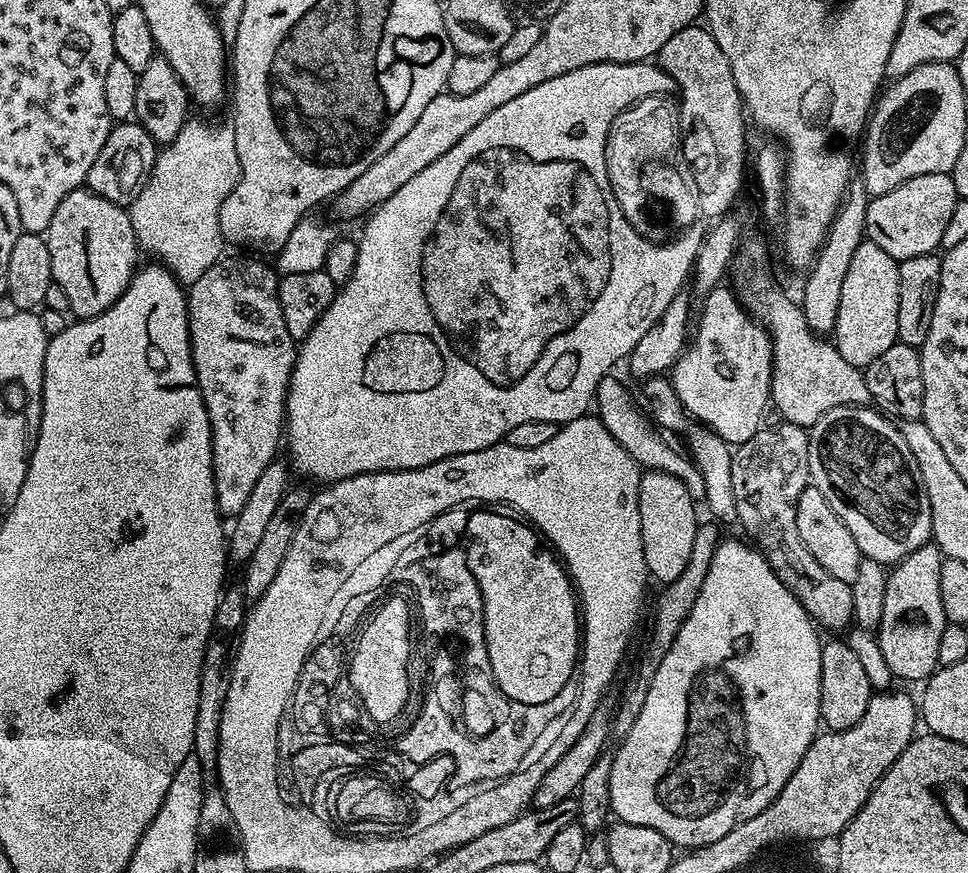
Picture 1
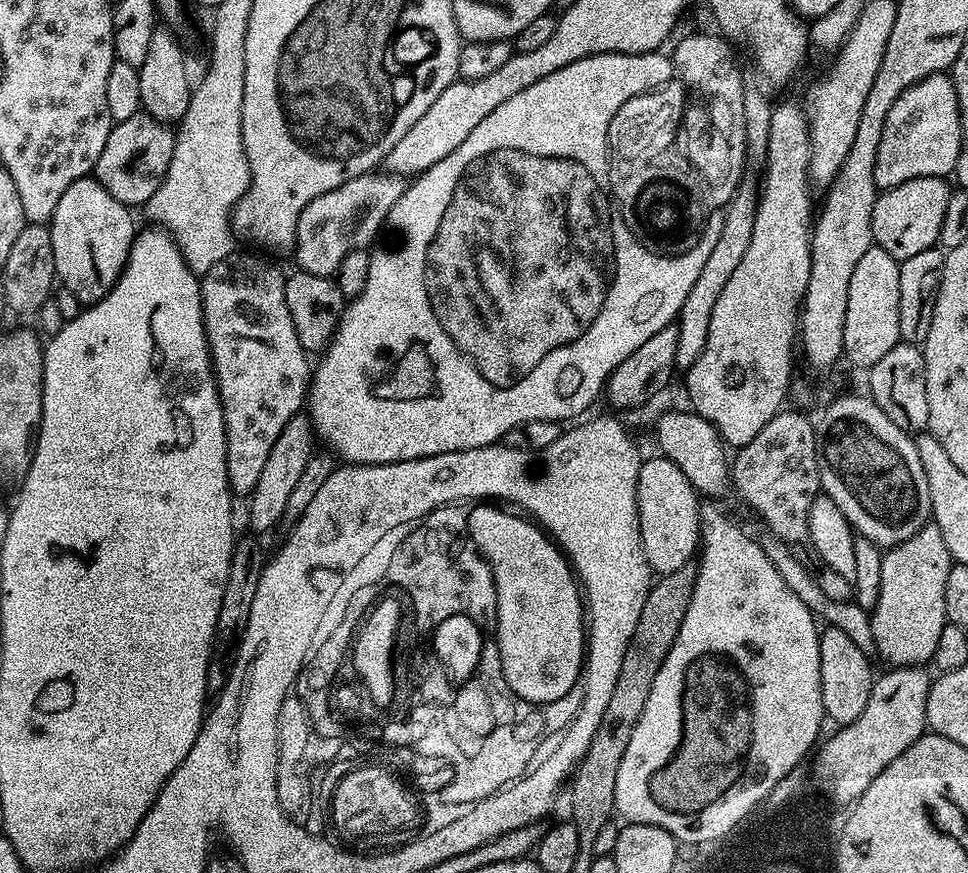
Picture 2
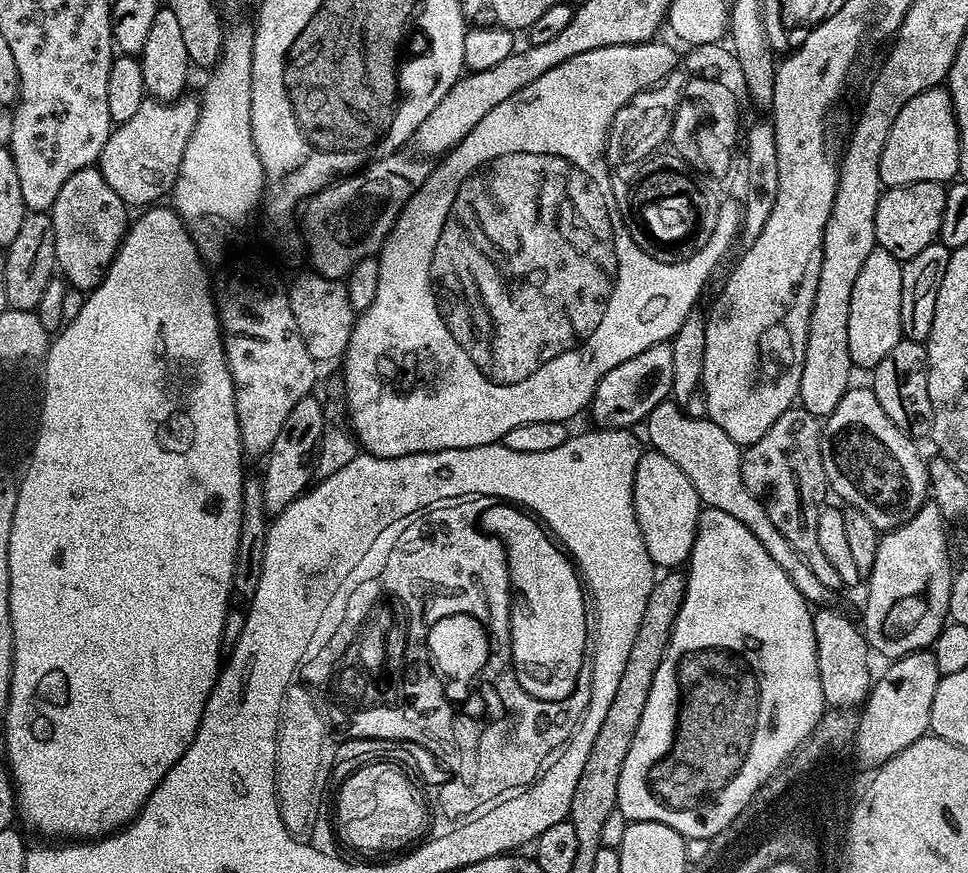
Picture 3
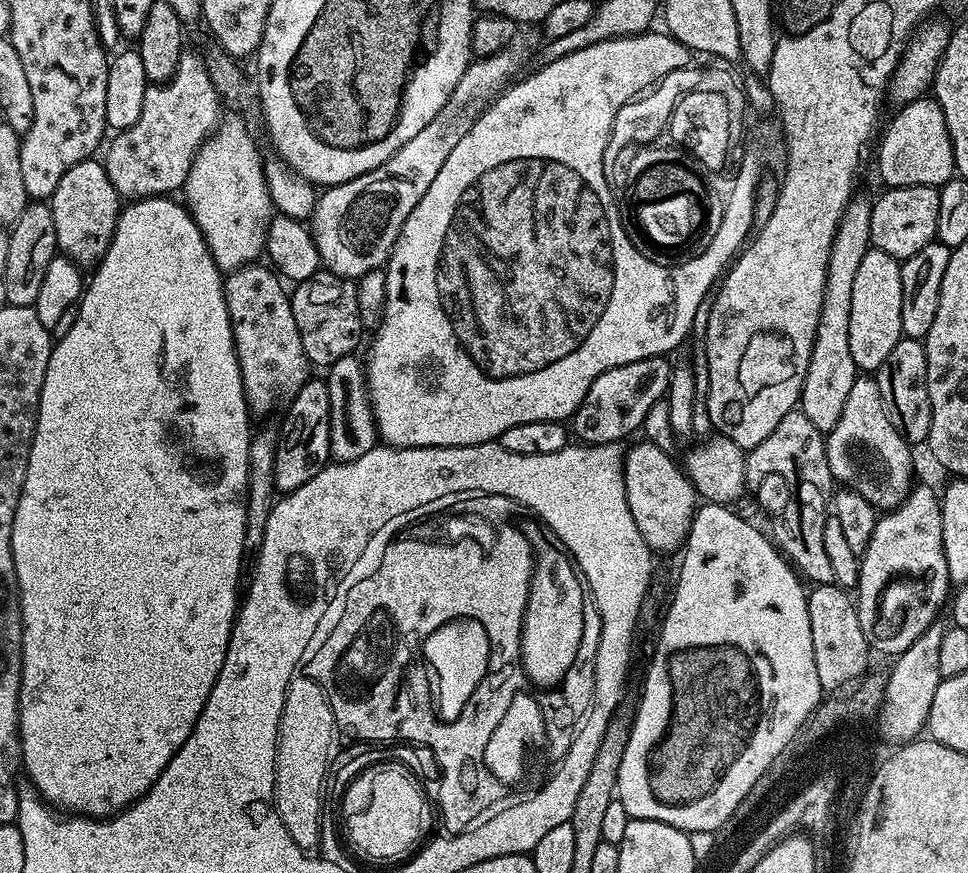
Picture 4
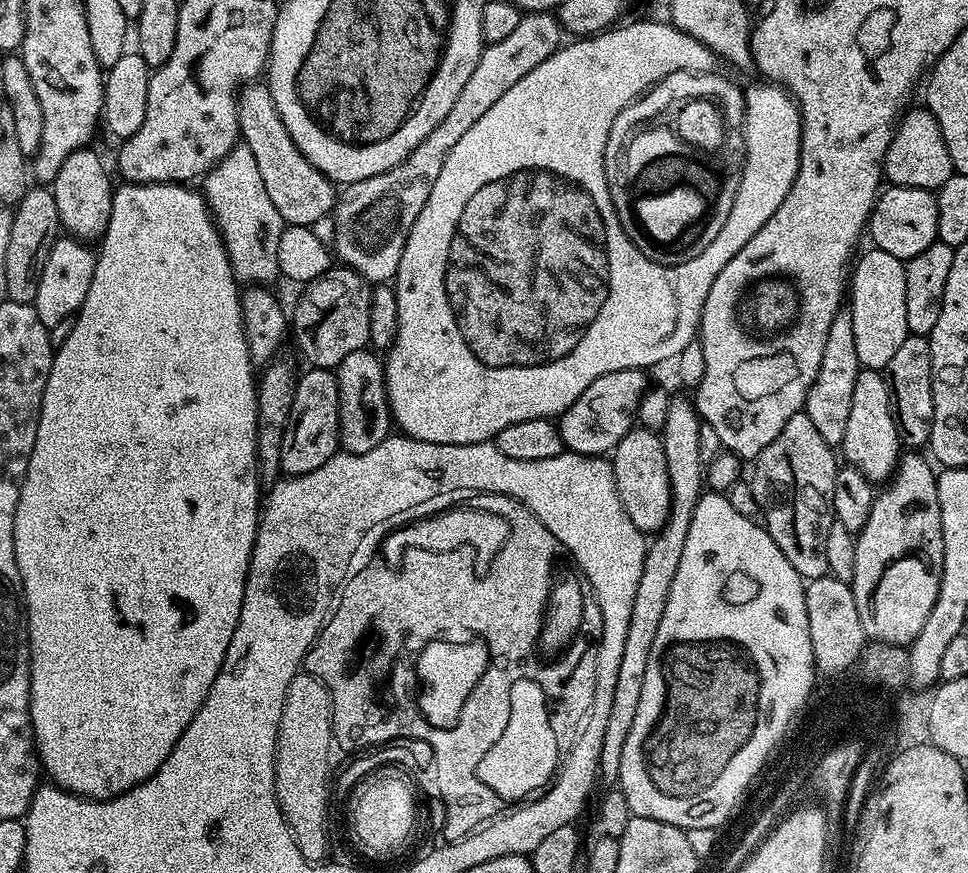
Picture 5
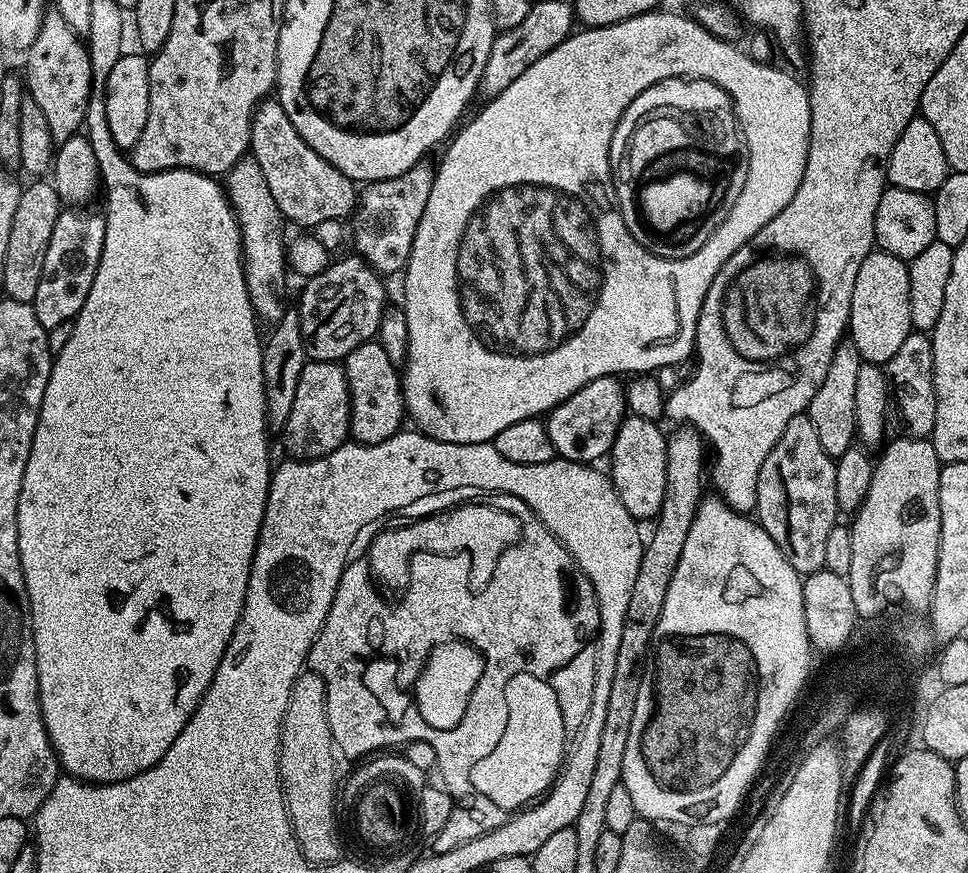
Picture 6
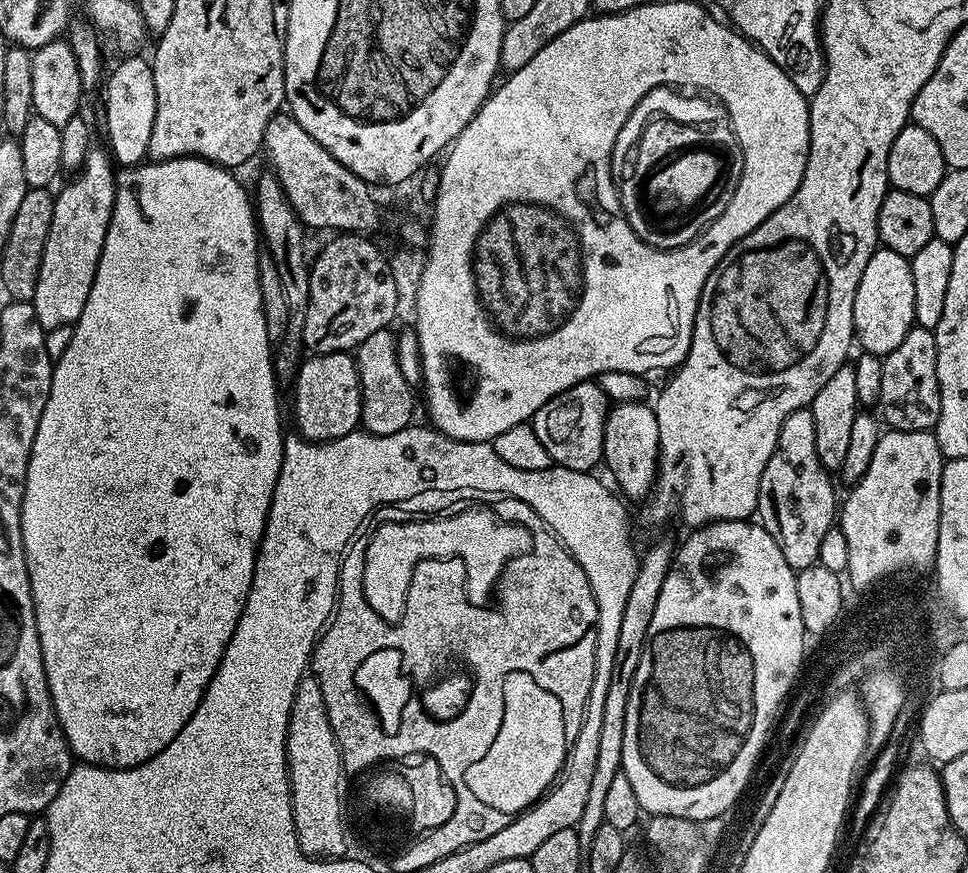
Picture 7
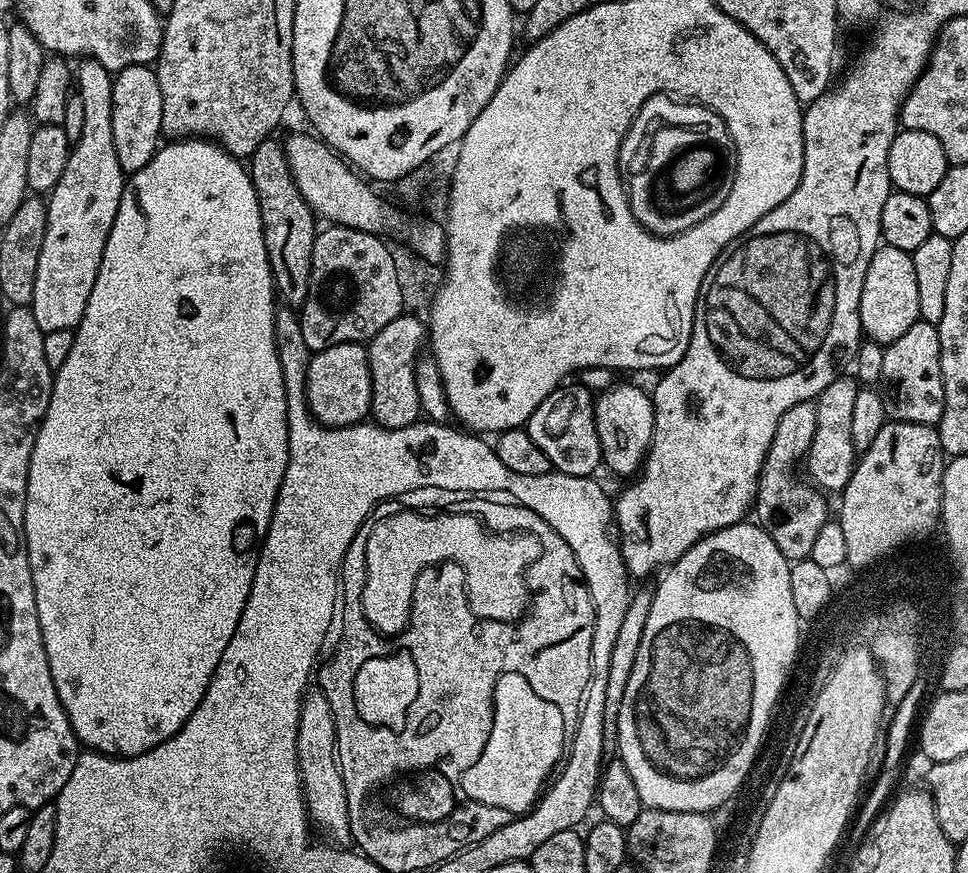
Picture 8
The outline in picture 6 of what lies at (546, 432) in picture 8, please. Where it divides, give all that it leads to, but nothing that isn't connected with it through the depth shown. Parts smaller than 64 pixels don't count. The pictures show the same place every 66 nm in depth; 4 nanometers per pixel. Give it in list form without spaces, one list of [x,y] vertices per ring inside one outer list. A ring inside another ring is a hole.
[[[615,376],[594,378],[594,382],[586,382],[582,390],[578,390],[566,402],[547,413],[546,423],[550,442],[554,442],[554,450],[561,460],[576,460],[580,464],[592,464],[609,455],[612,443],[618,432],[618,426],[626,415],[623,383]]]

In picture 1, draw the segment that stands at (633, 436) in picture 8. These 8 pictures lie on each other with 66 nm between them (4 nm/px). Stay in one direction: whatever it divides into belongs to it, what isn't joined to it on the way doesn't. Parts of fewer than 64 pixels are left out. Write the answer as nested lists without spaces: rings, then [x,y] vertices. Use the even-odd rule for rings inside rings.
[[[645,471],[640,478],[640,517],[642,518],[642,550],[648,575],[661,585],[674,582],[690,558],[698,517],[686,486],[667,472]]]

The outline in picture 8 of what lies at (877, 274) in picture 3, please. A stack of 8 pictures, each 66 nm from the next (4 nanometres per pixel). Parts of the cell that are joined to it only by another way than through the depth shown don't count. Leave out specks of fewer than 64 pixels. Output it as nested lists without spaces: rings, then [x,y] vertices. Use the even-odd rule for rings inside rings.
[[[884,244],[876,249],[874,258],[870,258],[866,282],[862,282],[860,331],[871,343],[886,346],[894,342],[894,338],[902,338],[918,319],[918,281],[914,275],[912,254]]]

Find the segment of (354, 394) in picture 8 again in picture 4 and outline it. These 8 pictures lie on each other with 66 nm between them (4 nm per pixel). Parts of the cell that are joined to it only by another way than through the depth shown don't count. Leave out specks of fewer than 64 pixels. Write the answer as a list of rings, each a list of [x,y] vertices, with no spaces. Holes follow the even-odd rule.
[[[308,379],[287,408],[284,425],[278,428],[280,441],[274,458],[274,482],[280,494],[306,486],[306,482],[330,462],[330,390],[327,383],[323,379]]]

